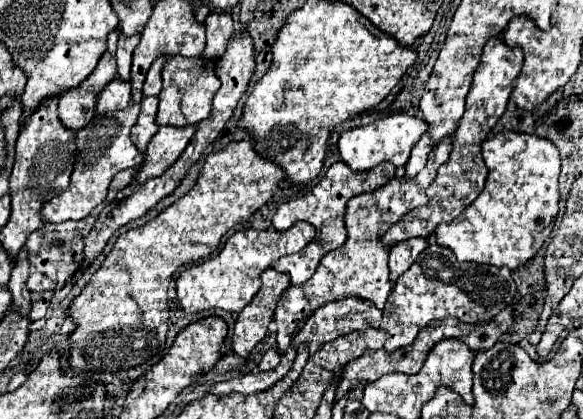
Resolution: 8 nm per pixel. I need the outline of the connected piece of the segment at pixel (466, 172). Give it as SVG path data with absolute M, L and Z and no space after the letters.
M498 37L490 39L484 45L480 65L474 73L474 81L472 81L472 87L470 87L470 93L466 99L464 117L458 125L458 131L454 133L452 153L450 153L448 161L438 169L438 175L432 181L430 189L426 189L430 203L426 207L414 209L414 213L408 213L406 217L402 217L402 221L398 221L398 225L390 227L382 237L386 247L394 247L396 243L408 241L412 237L430 239L436 233L436 227L440 223L450 223L480 195L486 175L488 175L488 169L486 169L482 153L480 153L482 143L486 141L486 135L494 129L494 125L502 117L502 113L508 105L512 87L514 87L514 79L518 77L520 69L522 69L522 51L520 49L510 49Z

